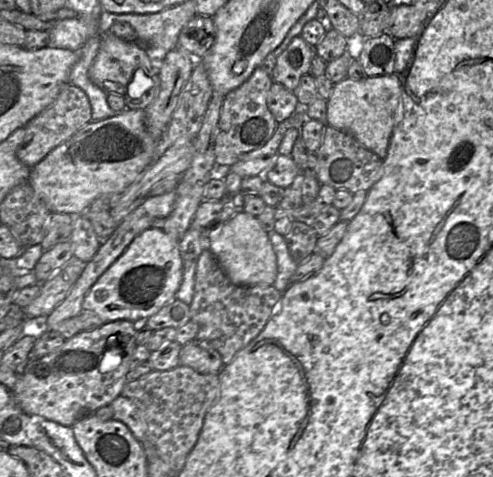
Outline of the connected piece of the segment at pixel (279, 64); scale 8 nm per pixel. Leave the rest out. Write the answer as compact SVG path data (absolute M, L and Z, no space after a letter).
M300 35L294 37L287 48L277 56L272 79L290 91L294 91L300 78L310 72L313 47Z

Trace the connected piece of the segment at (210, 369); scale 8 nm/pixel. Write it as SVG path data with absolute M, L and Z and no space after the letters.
M194 339L180 351L180 365L203 374L219 374L224 364L218 351L206 340Z

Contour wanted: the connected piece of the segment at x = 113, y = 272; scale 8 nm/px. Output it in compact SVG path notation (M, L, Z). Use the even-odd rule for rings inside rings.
M149 227L136 236L122 255L98 278L84 298L84 311L95 312L105 323L128 320L140 324L169 304L181 285L183 262L179 240L163 229Z

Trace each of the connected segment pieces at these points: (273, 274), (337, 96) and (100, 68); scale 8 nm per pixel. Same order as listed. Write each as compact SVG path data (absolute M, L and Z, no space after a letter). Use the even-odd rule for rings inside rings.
M244 211L213 231L209 250L230 281L239 286L271 286L277 277L277 258L268 234L258 218Z
M398 74L368 77L352 80L348 77L335 83L327 100L327 125L351 134L364 147L382 160L386 158L397 120L401 114L402 83Z
M109 31L102 34L100 47L89 69L93 83L107 94L125 97L138 69L144 70L150 78L158 74L152 68L143 43L125 41Z

